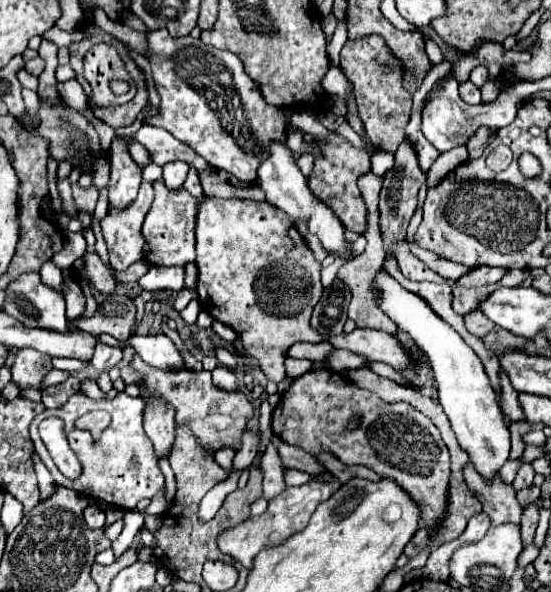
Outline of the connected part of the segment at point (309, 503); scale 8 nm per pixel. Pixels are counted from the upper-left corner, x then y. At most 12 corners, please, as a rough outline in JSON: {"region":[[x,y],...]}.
{"region":[[341,484],[283,490],[265,514],[217,540],[247,570],[261,550],[301,532]]}

